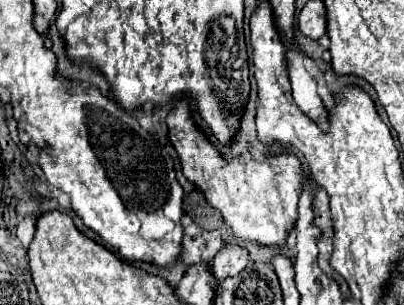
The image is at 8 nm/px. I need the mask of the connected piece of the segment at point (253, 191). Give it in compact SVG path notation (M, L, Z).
M181 99L167 117L169 141L175 147L183 173L189 181L199 185L207 201L223 213L225 223L239 239L251 239L263 245L283 245L297 219L297 201L305 187L301 181L301 163L293 153L275 153L263 159L225 157L221 151L199 131L191 119L189 101Z

